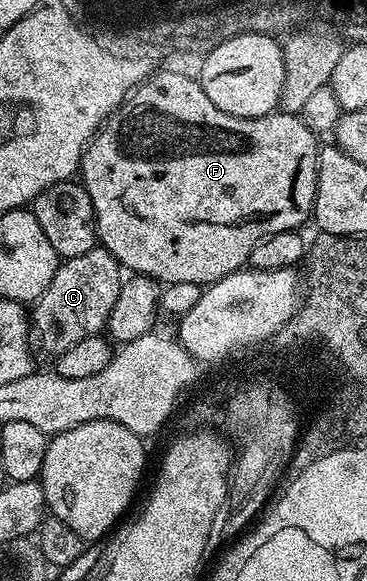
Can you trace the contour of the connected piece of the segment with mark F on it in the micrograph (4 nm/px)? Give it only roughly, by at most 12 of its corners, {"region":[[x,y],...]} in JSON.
{"region":[[147,78],[84,151],[132,273],[217,283],[316,206],[299,114]]}

